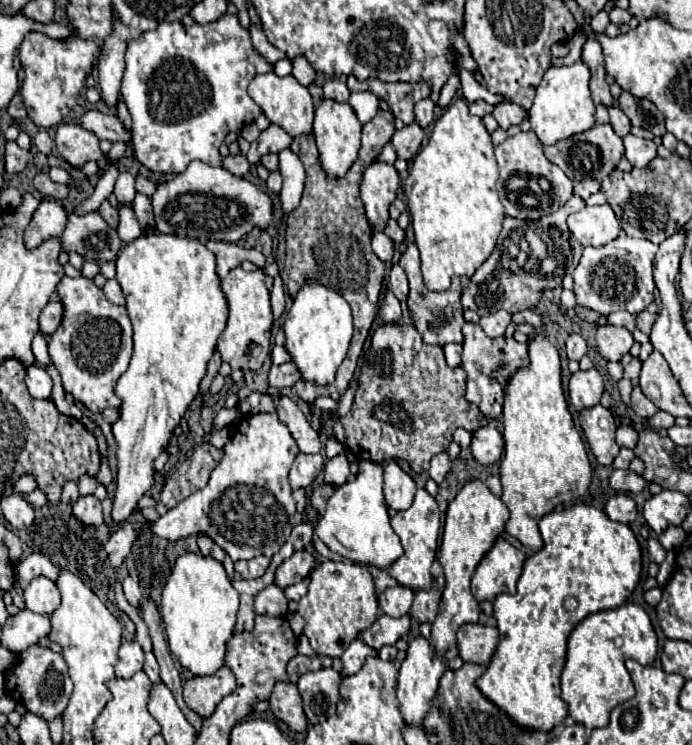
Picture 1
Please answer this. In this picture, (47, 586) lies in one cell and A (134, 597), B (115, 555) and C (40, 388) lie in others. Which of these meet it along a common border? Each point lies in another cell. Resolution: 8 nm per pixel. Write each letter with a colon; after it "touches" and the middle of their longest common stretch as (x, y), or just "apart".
A: apart
B: apart
C: apart

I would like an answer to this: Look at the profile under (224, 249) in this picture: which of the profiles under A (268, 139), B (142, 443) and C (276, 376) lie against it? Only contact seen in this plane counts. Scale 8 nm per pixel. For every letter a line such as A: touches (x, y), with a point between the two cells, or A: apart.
A: apart
B: touches (214, 259)
C: apart

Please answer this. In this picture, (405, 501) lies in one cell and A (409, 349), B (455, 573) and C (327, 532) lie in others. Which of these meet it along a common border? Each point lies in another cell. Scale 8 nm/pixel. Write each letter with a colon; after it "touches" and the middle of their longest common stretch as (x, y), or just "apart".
A: touches (389, 460)
B: apart
C: touches (382, 487)

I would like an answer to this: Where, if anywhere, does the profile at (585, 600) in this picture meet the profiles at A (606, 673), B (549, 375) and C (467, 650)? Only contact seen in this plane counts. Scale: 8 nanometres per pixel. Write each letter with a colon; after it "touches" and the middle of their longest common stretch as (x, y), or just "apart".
A: touches (567, 649)
B: touches (540, 520)
C: touches (496, 646)

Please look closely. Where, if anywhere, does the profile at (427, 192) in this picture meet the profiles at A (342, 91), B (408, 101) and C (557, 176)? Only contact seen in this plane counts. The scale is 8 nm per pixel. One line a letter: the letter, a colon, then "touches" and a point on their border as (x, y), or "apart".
A: apart
B: apart
C: touches (496, 182)

